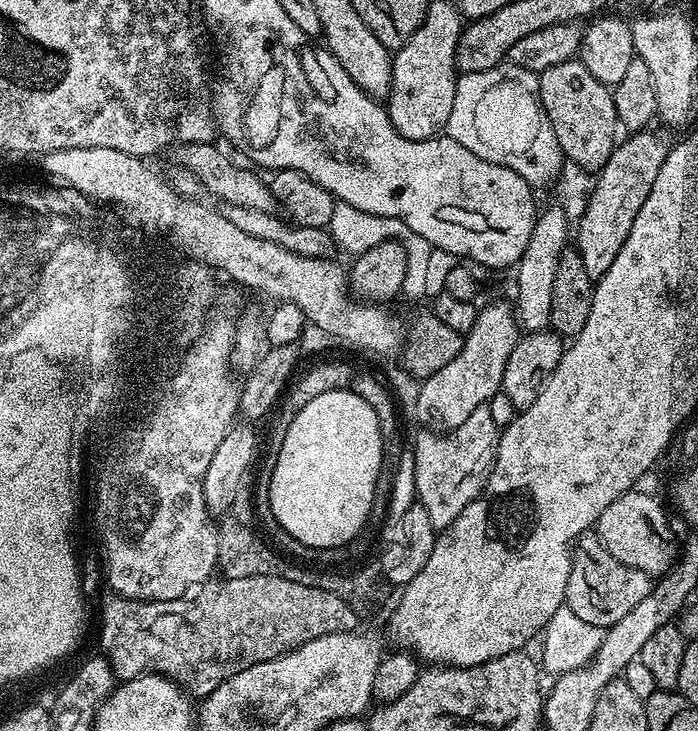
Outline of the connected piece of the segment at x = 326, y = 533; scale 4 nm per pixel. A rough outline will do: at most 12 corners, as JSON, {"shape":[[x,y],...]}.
{"shape":[[353,392],[310,398],[271,465],[308,550],[357,539],[386,441]]}

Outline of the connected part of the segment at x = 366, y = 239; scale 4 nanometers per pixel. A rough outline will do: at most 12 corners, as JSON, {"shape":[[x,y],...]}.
{"shape":[[337,201],[328,232],[358,254],[399,240],[407,256],[401,291],[425,294],[434,249],[400,219]]}

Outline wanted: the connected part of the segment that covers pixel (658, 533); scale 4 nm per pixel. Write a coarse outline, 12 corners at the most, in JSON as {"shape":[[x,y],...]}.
{"shape":[[623,492],[594,525],[626,566],[653,578],[678,556],[664,508]]}

